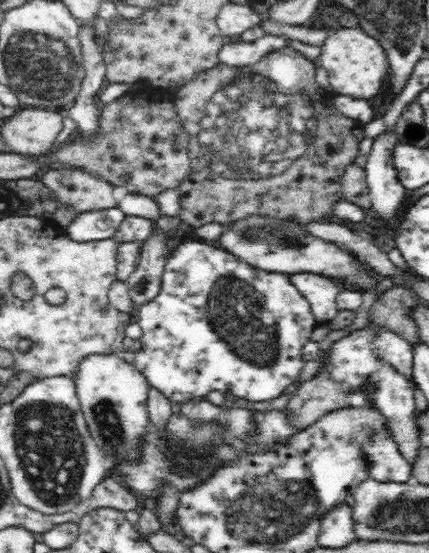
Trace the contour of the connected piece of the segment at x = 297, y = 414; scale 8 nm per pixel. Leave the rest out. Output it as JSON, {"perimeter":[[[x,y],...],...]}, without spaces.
{"perimeter":[[[315,375],[291,394],[286,411],[296,425],[306,428],[332,410],[349,407],[350,392],[352,387],[344,380]]]}

